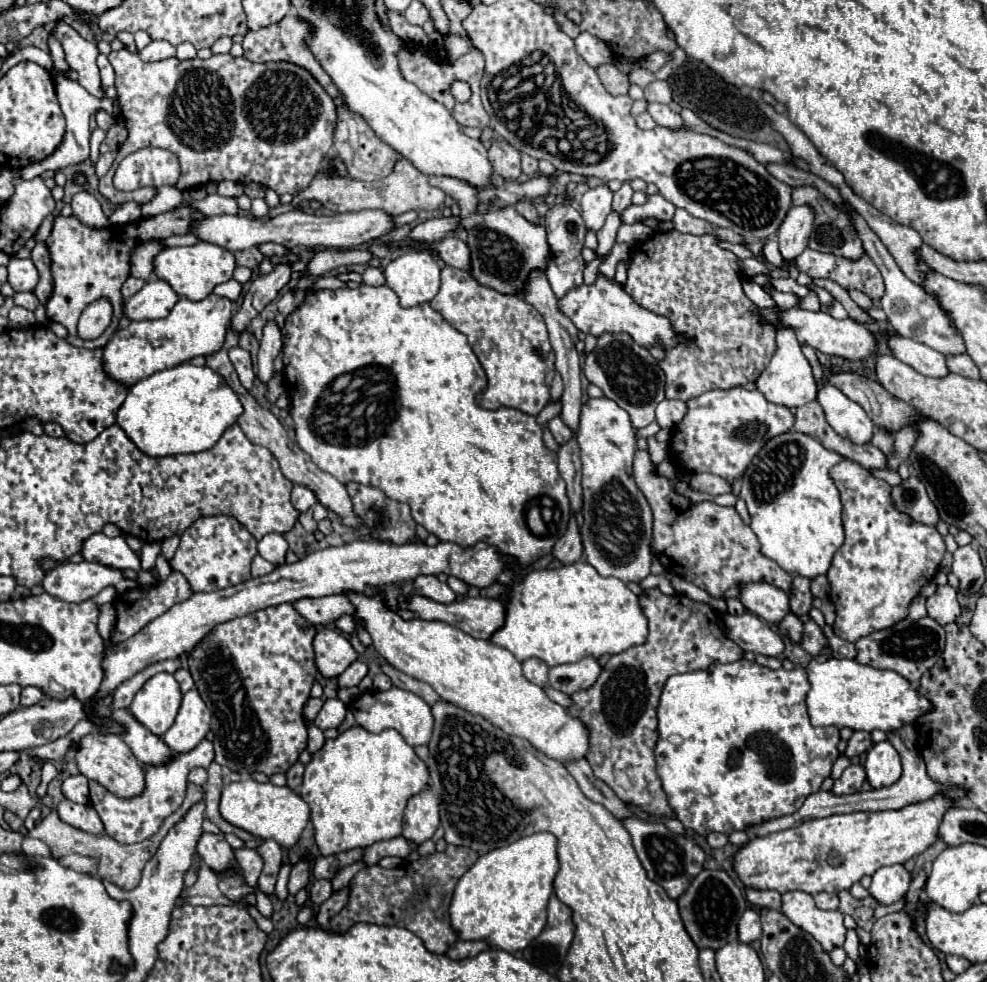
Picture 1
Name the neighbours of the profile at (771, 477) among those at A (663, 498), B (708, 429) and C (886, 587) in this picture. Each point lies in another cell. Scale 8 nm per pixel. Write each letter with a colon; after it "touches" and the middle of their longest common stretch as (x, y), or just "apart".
A: touches (765, 555)
B: touches (762, 447)
C: touches (841, 514)

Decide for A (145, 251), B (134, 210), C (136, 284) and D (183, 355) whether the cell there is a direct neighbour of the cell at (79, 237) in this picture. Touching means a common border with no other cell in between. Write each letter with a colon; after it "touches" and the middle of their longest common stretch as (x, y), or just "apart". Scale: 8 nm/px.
A: touches (134, 247)
B: touches (127, 223)
C: touches (122, 286)
D: touches (110, 338)

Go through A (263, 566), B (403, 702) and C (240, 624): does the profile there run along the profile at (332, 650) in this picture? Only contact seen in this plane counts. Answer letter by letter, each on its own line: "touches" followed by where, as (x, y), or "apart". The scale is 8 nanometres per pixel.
A: apart
B: apart
C: touches (314, 650)

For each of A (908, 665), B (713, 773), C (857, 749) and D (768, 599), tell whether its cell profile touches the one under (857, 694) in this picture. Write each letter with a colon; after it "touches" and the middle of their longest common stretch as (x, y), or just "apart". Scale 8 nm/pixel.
A: touches (886, 670)
B: touches (807, 709)
C: touches (862, 730)
D: apart

